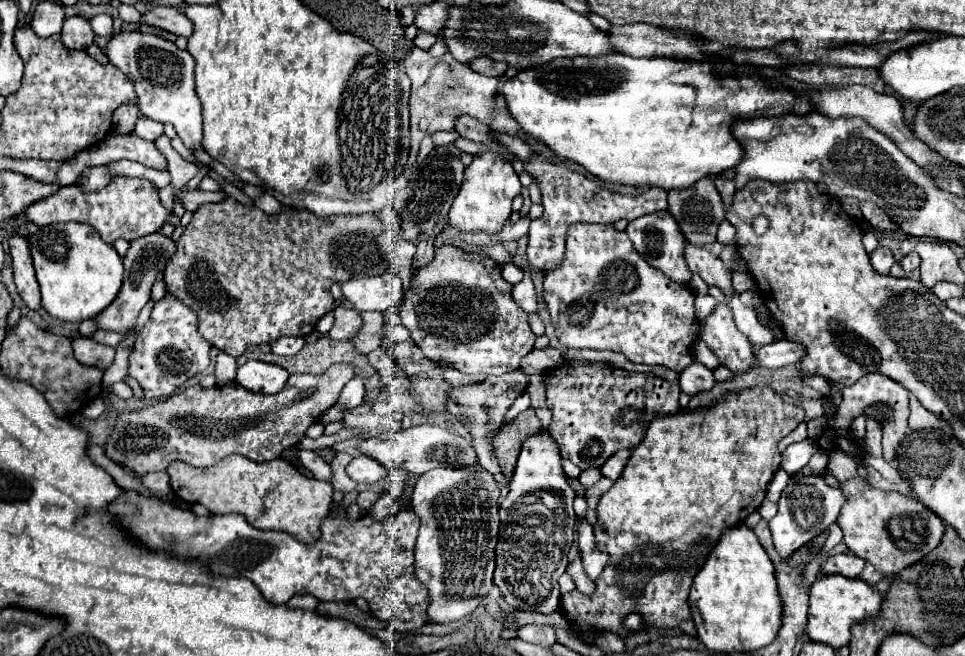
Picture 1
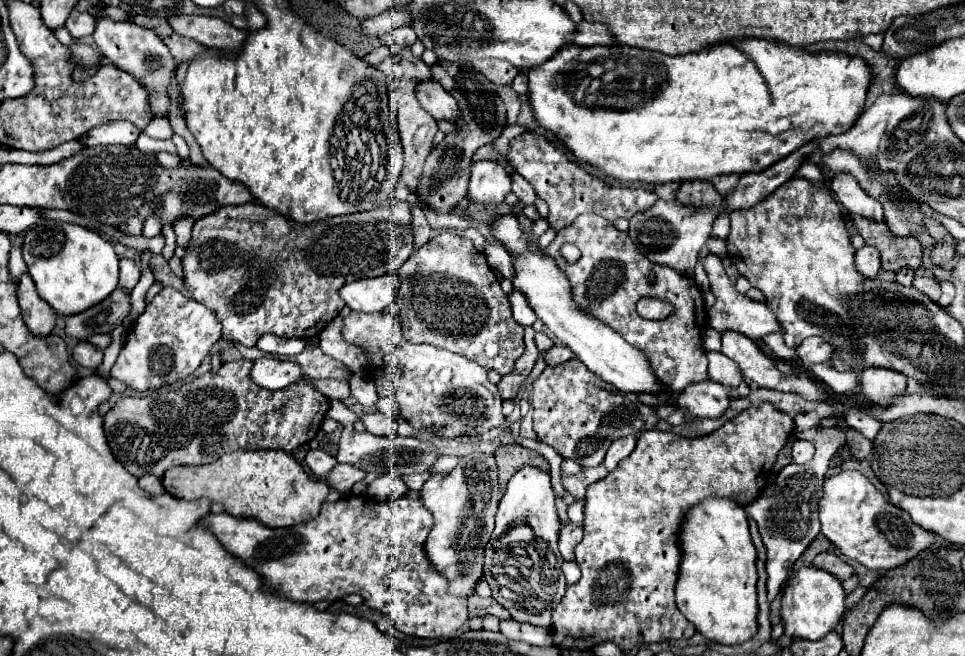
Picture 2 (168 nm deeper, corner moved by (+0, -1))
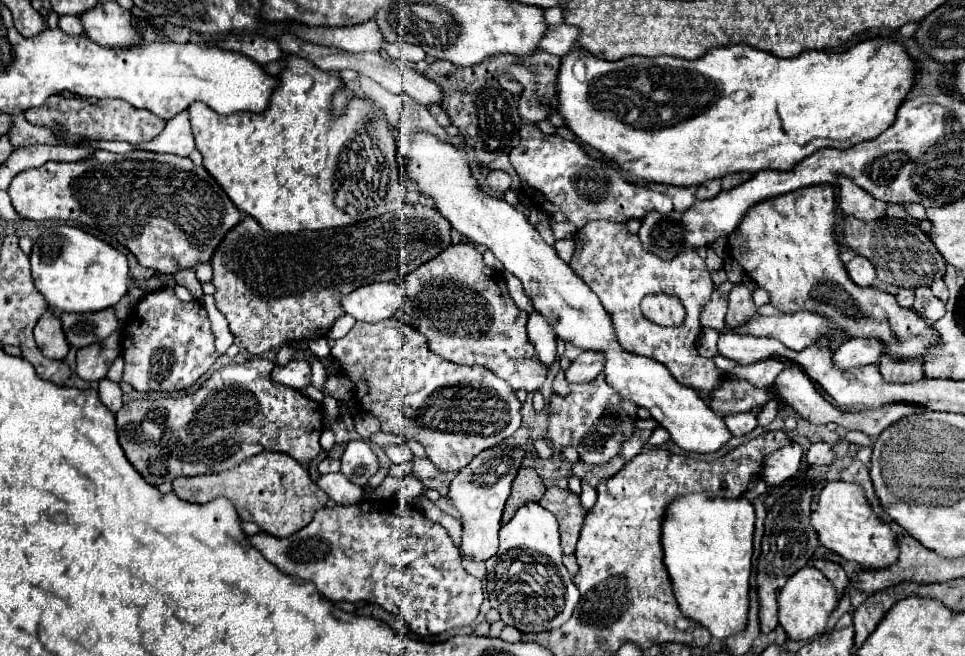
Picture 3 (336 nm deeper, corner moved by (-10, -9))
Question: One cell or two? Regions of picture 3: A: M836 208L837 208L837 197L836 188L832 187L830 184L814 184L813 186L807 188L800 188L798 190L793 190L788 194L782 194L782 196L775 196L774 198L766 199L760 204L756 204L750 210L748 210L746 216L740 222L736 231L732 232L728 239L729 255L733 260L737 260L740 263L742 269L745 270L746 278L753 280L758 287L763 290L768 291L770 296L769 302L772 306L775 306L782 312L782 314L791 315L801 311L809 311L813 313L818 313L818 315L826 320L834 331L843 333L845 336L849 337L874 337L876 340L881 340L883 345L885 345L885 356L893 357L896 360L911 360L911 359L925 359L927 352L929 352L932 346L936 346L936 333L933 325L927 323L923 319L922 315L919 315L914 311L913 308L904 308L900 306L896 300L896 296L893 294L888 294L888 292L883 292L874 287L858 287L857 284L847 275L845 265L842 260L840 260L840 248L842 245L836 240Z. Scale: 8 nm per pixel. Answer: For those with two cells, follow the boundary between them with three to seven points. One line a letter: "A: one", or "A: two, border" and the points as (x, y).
A: one

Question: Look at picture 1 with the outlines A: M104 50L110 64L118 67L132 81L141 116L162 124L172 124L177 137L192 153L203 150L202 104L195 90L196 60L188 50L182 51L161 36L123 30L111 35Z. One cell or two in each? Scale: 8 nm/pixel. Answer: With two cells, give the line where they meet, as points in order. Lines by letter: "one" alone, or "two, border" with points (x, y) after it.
A: one

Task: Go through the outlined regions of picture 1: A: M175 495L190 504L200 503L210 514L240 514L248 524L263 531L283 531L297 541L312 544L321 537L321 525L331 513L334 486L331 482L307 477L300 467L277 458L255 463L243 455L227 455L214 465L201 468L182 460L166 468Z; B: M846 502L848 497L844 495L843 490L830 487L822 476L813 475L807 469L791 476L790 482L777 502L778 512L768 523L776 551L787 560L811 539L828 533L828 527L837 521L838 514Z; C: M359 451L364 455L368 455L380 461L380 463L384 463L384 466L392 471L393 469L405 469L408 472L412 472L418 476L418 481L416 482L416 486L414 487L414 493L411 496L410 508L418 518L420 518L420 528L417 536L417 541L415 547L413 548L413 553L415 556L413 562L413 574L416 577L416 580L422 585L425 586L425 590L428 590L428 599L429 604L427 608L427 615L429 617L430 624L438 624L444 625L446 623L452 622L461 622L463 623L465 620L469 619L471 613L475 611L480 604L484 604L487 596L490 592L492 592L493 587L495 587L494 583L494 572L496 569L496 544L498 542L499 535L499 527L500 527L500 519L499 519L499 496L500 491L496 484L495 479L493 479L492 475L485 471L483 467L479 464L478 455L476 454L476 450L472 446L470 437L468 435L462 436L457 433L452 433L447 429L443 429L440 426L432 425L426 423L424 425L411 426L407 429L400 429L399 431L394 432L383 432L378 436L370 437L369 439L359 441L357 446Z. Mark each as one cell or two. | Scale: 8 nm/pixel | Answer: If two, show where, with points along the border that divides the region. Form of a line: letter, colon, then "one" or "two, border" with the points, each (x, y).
A: one
B: one
C: two, border (478, 464), (461, 468), (438, 466), (429, 468), (418, 476)

